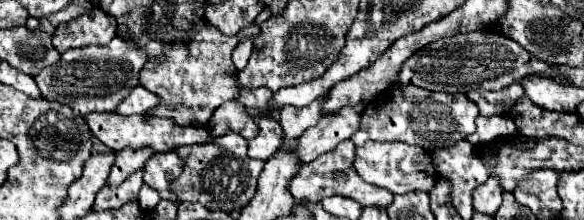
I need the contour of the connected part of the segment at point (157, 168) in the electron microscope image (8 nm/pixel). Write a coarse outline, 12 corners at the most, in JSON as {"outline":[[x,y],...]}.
{"outline":[[176,152],[154,154],[144,182],[164,200],[176,200],[168,184],[182,172]]}

